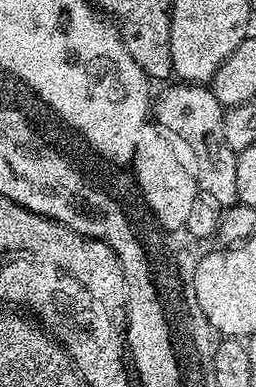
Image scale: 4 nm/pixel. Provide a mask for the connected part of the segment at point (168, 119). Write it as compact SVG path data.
M183 81L173 82L173 87L168 87L164 92L157 94L154 99L154 116L157 124L168 135L180 140L186 148L187 154L196 158L194 163L194 174L199 194L211 201L217 208L223 209L230 204L237 202L236 198L236 157L237 152L231 151L226 145L224 136L224 112L225 107L213 97L207 86Z

